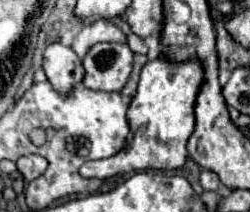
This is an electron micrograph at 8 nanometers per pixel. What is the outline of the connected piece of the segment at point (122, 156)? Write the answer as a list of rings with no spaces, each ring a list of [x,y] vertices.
[[[158,57],[146,63],[140,71],[136,95],[132,97],[126,111],[130,125],[128,147],[120,149],[112,157],[86,161],[80,167],[80,175],[86,179],[106,179],[120,173],[144,169],[180,169],[188,157],[188,137],[194,131],[192,103],[196,101],[196,91],[200,91],[200,79],[204,79],[204,71],[200,71],[200,63],[196,63],[196,59],[192,59],[192,63],[168,63],[168,59]]]

